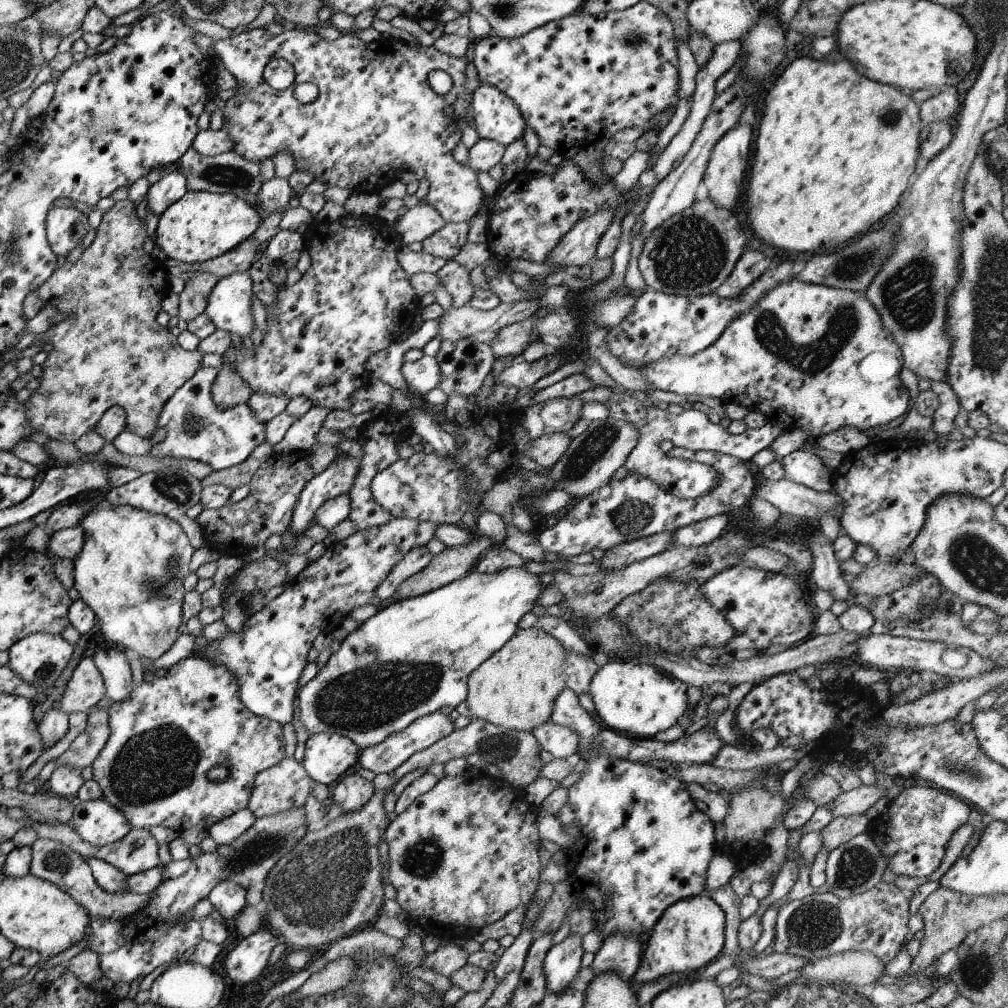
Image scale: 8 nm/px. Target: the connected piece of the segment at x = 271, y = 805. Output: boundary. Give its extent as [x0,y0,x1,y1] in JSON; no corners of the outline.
[246,757,313,817]

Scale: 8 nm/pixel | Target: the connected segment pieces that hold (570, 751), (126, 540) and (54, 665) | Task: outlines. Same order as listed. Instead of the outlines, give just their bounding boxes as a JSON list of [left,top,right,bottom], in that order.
[[531,720,579,759],[72,502,194,664],[6,632,73,692]]

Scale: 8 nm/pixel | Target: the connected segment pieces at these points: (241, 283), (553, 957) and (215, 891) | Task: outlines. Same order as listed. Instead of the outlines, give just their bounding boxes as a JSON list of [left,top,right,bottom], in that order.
[[204,271,253,338],[542,933,583,993],[206,881,247,935]]

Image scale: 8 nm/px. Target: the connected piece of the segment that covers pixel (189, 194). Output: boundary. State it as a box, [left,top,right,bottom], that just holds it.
[154,191,262,262]

